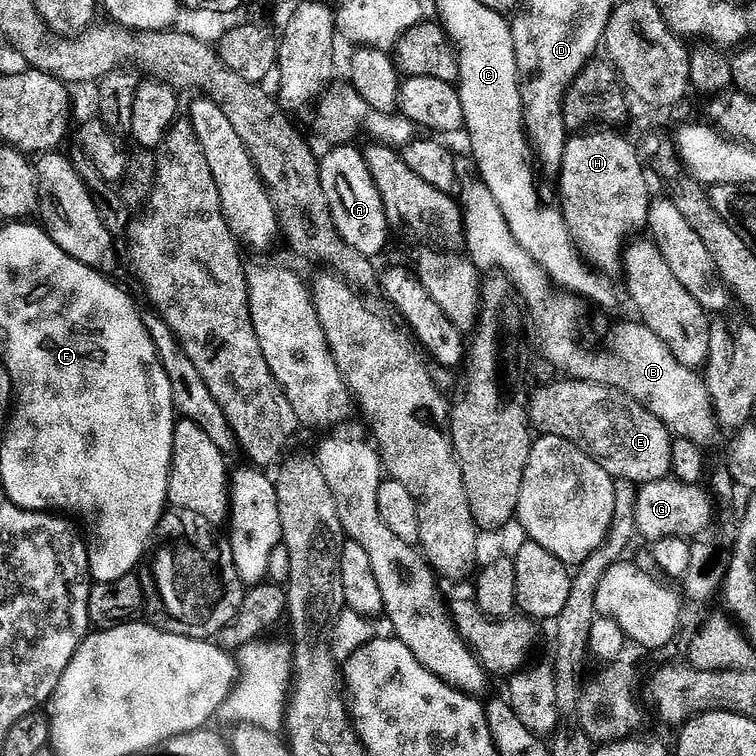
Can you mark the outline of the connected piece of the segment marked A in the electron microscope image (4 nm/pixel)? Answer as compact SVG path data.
M336 146L328 157L320 160L320 181L326 190L326 202L330 202L330 214L338 234L358 254L377 258L388 244L388 220L390 213L384 207L384 198L364 161L364 153L356 146Z

